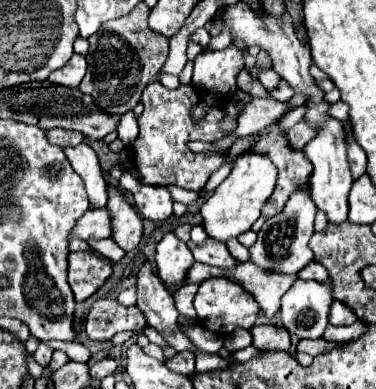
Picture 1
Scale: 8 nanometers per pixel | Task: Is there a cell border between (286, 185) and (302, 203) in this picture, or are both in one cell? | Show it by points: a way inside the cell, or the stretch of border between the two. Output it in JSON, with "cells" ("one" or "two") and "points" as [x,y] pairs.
{"cells":"two","points":[[277,216],[280,215],[280,212],[283,212],[284,206],[287,206],[288,200],[294,192],[300,191],[301,189],[308,190]]}

